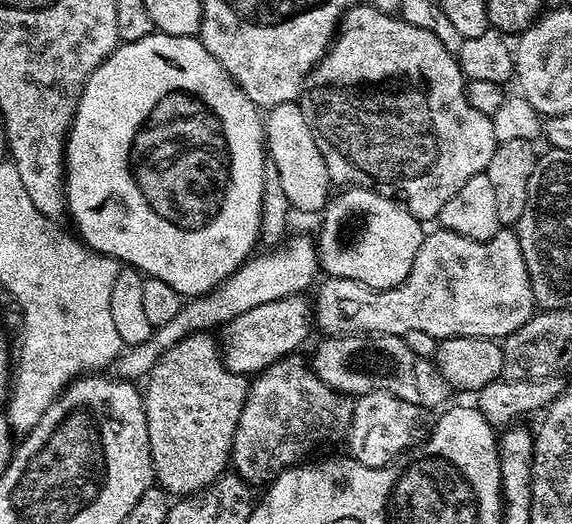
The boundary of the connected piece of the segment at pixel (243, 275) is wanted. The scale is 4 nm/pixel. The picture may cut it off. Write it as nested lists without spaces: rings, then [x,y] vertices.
[[[313,235],[292,236],[273,250],[266,250],[263,256],[253,255],[211,292],[206,292],[203,296],[189,297],[183,303],[180,314],[176,314],[176,318],[171,318],[169,322],[164,322],[164,326],[154,329],[148,342],[129,345],[116,361],[117,379],[141,381],[150,375],[150,371],[158,364],[158,359],[169,348],[176,346],[176,342],[180,342],[190,333],[221,329],[232,318],[253,310],[255,306],[264,306],[264,302],[276,302],[280,298],[305,293],[305,288],[310,283],[315,283],[314,275],[319,275],[320,272],[318,246]]]

